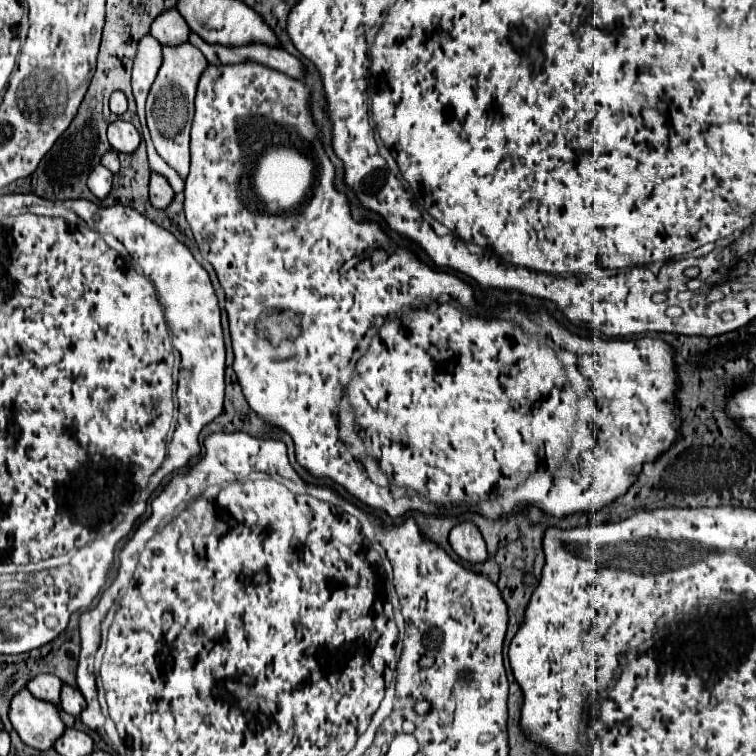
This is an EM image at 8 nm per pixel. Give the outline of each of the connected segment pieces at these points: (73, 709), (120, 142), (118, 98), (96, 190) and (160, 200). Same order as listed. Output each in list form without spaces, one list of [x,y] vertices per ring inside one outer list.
[[[63,685],[63,693],[61,693],[61,709],[73,717],[79,717],[81,711],[87,707],[83,695],[79,693],[79,689],[71,687],[71,685]]]
[[[117,119],[109,125],[107,137],[109,137],[111,147],[119,153],[133,153],[141,141],[139,131],[129,121],[121,121],[121,119]]]
[[[115,91],[113,95],[111,95],[111,111],[115,113],[115,115],[123,115],[125,111],[127,111],[127,97],[121,93],[121,91]]]
[[[97,165],[87,181],[91,193],[99,199],[105,199],[111,191],[111,185],[113,185],[113,173],[109,169],[105,169],[103,165]]]
[[[157,173],[151,175],[151,183],[149,183],[149,195],[151,195],[151,205],[155,209],[167,209],[167,205],[173,201],[175,193],[173,189],[167,185],[167,181],[163,181],[163,177],[159,177]]]

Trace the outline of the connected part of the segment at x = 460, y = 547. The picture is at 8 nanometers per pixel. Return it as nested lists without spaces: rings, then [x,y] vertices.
[[[461,523],[461,525],[453,527],[453,531],[449,535],[449,543],[451,543],[453,551],[469,563],[485,563],[489,559],[485,541],[473,523]]]

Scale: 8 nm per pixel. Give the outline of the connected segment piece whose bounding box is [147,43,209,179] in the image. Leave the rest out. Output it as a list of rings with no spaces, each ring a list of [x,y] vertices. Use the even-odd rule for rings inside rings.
[[[191,43],[181,45],[179,49],[163,47],[163,65],[147,97],[147,127],[151,131],[153,145],[165,159],[165,163],[179,173],[181,179],[187,179],[189,173],[189,131],[195,113],[193,101],[199,77],[203,75],[207,65],[209,63],[203,53],[199,53],[199,49],[195,49]]]

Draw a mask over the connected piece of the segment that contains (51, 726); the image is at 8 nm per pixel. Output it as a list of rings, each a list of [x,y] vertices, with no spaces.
[[[27,689],[13,697],[9,717],[21,741],[39,751],[53,749],[55,741],[65,733],[65,723],[61,721],[55,705],[39,701]]]

